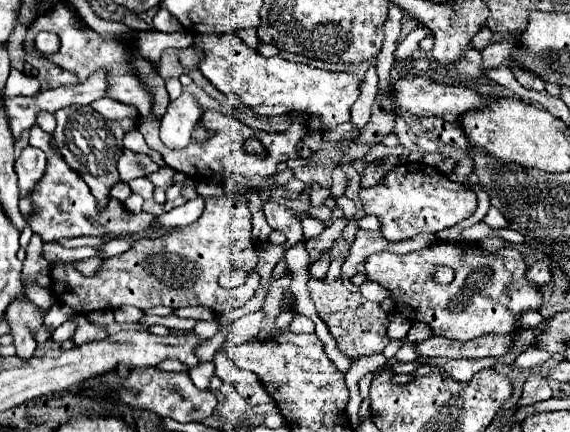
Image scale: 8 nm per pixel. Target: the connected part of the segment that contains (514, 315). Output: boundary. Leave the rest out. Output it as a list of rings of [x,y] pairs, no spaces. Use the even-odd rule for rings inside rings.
[[[433,242],[427,248],[421,248],[417,252],[399,256],[391,252],[377,252],[365,260],[367,266],[367,278],[379,282],[381,286],[393,290],[393,300],[397,304],[397,310],[409,318],[425,322],[433,328],[435,334],[451,338],[451,340],[473,340],[485,334],[501,334],[511,336],[515,332],[517,320],[527,310],[539,310],[543,302],[543,294],[539,286],[535,286],[531,280],[527,280],[527,264],[525,256],[515,246],[503,246],[497,252],[487,252],[475,244],[467,242]],[[445,264],[455,270],[455,278],[447,286],[439,286],[433,282],[433,266]]]

